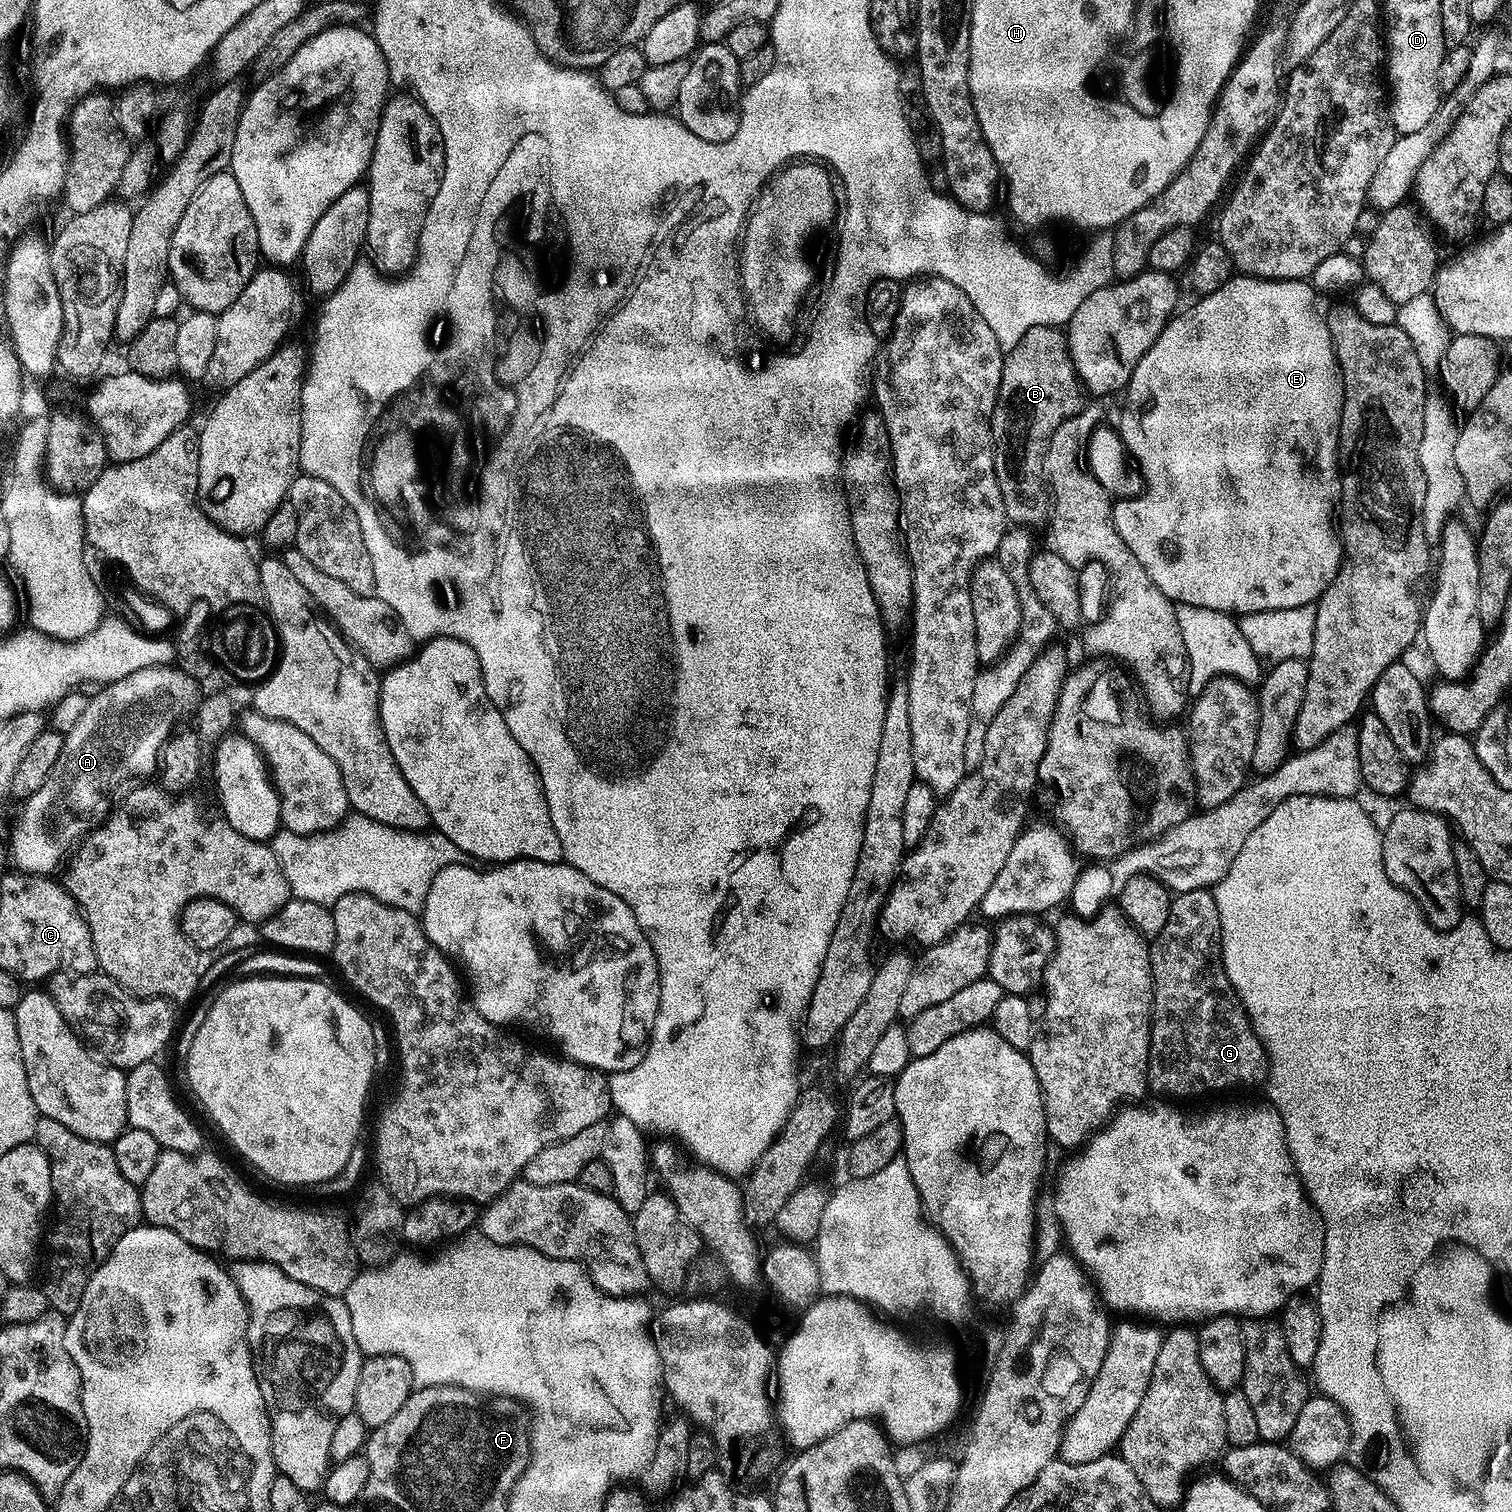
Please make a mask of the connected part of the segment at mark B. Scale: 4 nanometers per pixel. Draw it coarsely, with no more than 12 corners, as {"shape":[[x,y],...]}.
{"shape":[[1059,327],[1007,349],[992,411],[1009,521],[1050,516],[1048,439],[1086,406]]}

